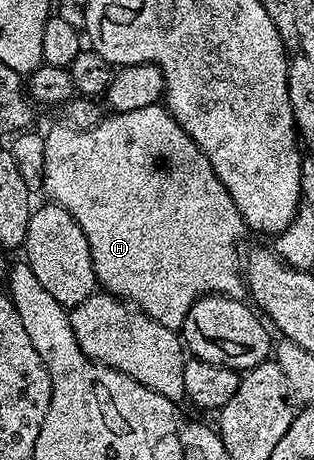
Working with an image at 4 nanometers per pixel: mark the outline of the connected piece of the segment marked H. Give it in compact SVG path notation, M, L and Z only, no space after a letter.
M156 104L137 108L133 112L112 113L110 117L104 117L96 126L90 126L87 130L81 130L74 124L66 124L67 126L55 126L42 135L44 172L41 190L51 197L48 199L54 205L65 208L65 212L69 212L69 216L73 216L73 220L81 224L81 232L85 232L89 240L89 252L93 256L96 283L106 293L130 304L138 313L147 315L165 328L179 332L183 329L183 321L189 308L193 308L193 304L203 295L224 294L226 298L238 299L244 297L245 270L241 265L241 254L239 258L239 241L242 240L243 234L245 235L243 217L241 212L237 212L237 204L233 204L233 196L225 192L225 184L217 180L217 172L213 172L209 160L205 160L201 148L197 148L197 144L193 144L193 140L183 131L181 124L173 120L166 105Z

